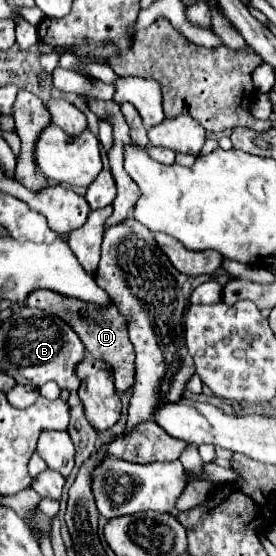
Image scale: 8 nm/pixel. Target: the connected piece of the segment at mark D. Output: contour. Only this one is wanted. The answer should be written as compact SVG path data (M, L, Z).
M35 290L31 292L31 296L27 296L27 304L41 308L45 312L51 312L63 320L67 320L67 324L71 324L71 328L79 334L81 342L85 344L87 352L97 358L107 362L113 372L115 372L115 388L117 392L129 390L133 386L133 376L135 376L135 352L133 352L133 344L127 336L127 326L125 326L125 318L117 312L117 308L111 304L109 310L99 312L95 310L91 304L83 302L83 300L75 300L75 298L67 298L67 296L59 296L57 292L51 290Z

